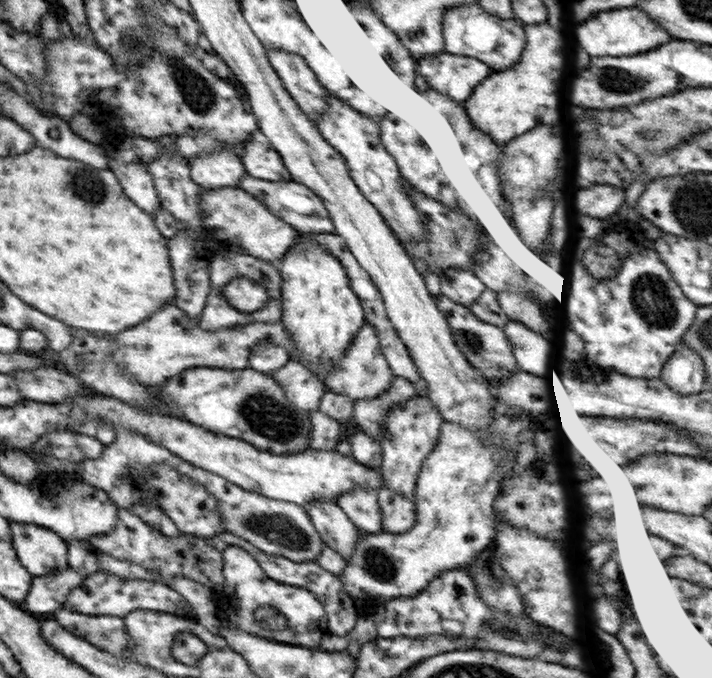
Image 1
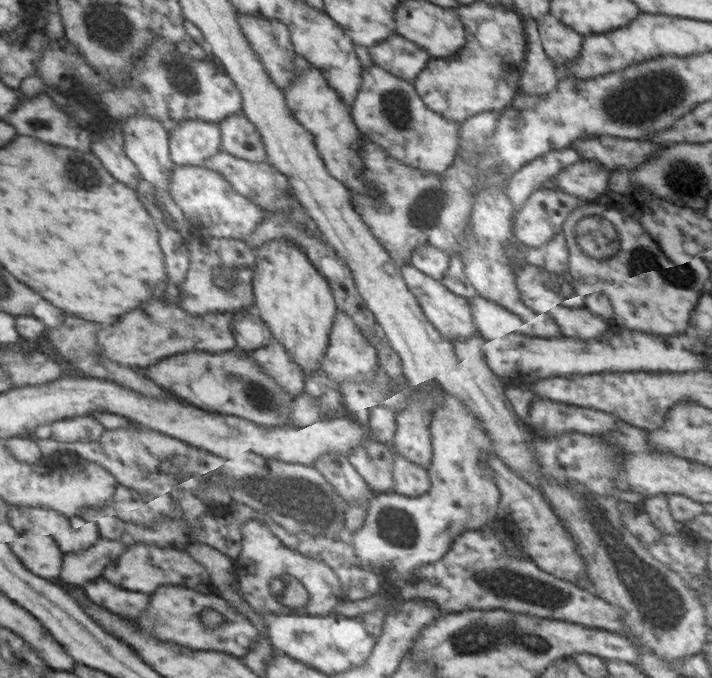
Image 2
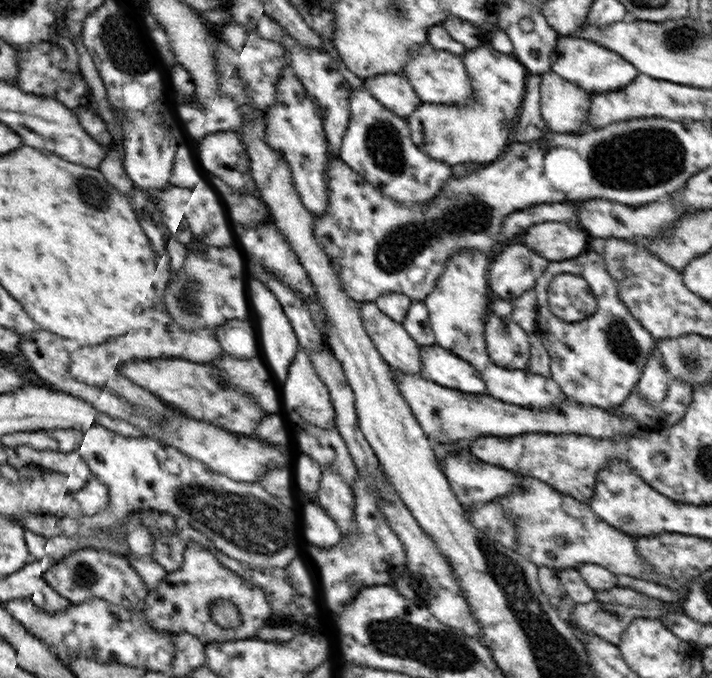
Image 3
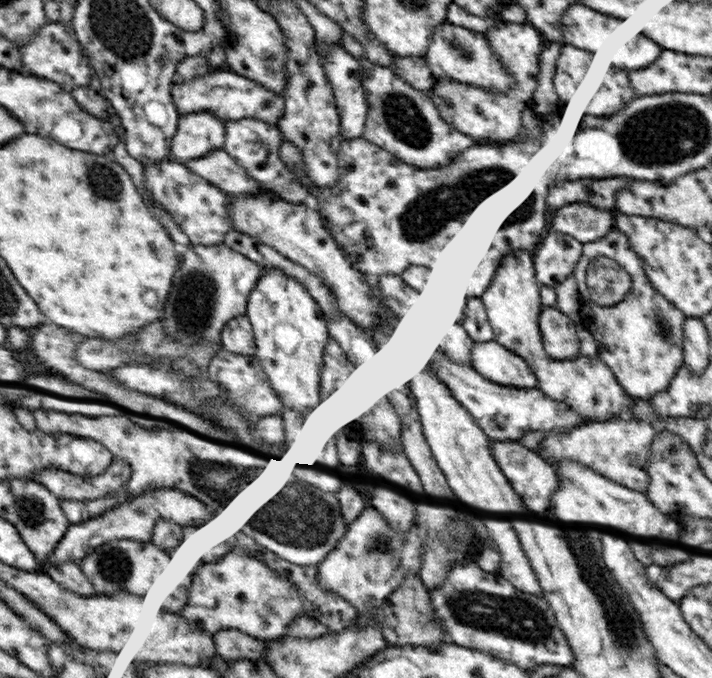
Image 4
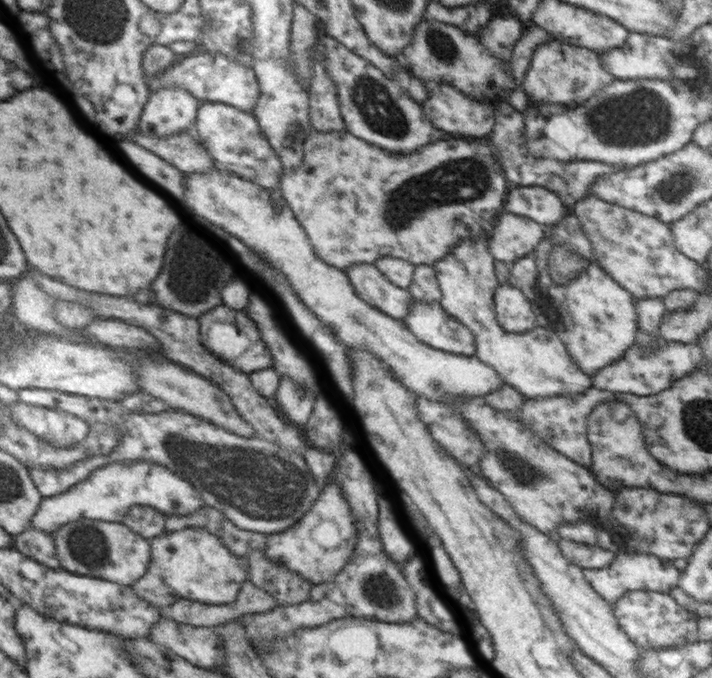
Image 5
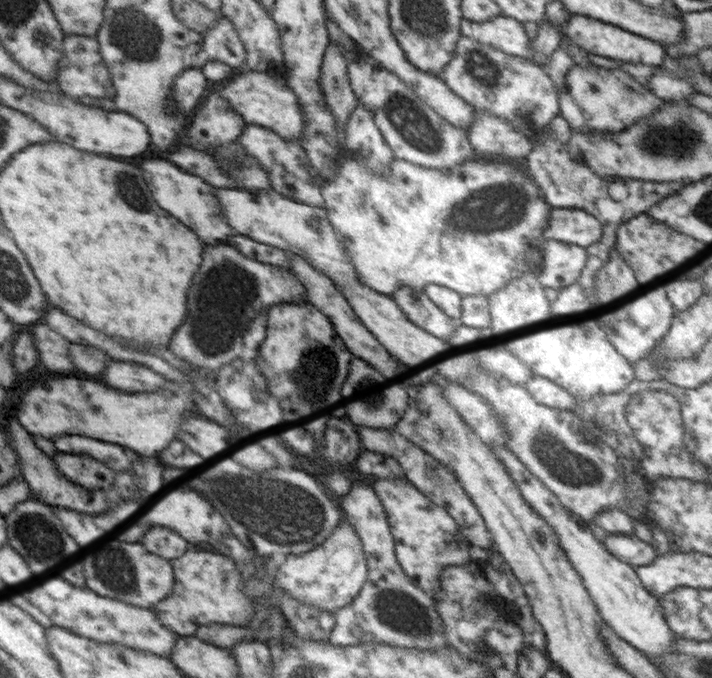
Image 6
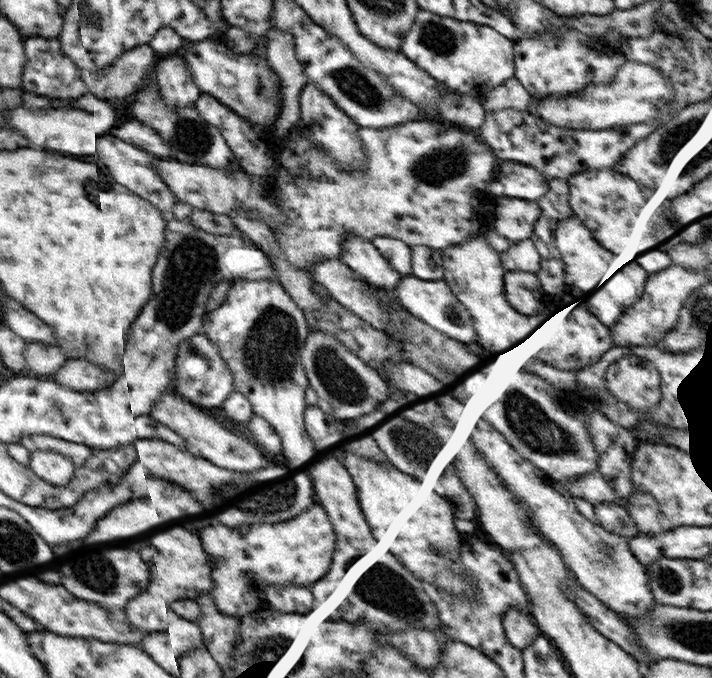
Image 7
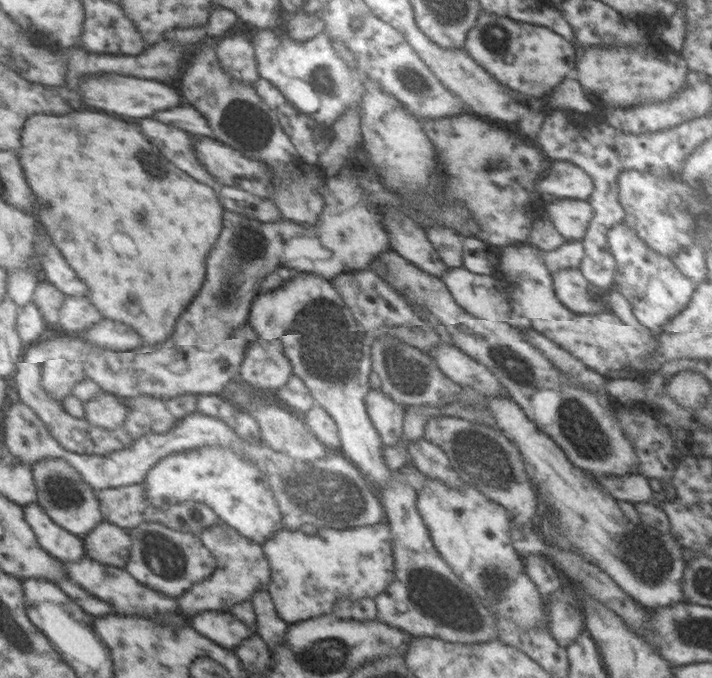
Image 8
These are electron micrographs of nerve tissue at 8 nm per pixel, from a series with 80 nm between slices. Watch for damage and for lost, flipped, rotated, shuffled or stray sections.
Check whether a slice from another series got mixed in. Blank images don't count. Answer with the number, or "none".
none

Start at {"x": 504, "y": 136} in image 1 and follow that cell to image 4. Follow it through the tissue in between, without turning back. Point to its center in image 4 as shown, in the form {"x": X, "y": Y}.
{"x": 472, "y": 111}

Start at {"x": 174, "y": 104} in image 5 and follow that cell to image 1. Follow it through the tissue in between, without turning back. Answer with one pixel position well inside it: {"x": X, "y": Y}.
{"x": 222, "y": 169}

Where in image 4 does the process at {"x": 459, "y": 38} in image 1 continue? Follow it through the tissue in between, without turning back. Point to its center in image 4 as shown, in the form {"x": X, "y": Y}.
{"x": 455, "y": 54}

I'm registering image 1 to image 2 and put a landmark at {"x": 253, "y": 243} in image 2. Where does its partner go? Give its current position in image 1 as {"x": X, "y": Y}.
{"x": 281, "y": 261}

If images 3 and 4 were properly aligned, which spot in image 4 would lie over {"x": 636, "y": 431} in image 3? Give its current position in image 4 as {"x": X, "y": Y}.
{"x": 686, "y": 419}

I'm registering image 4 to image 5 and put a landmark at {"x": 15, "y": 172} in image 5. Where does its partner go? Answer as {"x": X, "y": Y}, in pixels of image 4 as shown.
{"x": 20, "y": 224}

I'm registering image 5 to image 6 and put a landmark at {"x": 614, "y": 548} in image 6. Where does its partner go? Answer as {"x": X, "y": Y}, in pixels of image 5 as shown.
{"x": 566, "y": 552}

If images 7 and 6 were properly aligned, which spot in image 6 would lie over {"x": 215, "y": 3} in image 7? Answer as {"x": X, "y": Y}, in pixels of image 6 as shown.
{"x": 267, "y": 32}

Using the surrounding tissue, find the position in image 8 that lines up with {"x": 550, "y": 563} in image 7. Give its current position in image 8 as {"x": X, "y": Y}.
{"x": 597, "y": 567}

